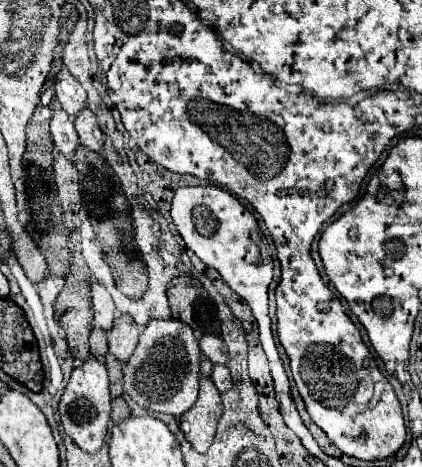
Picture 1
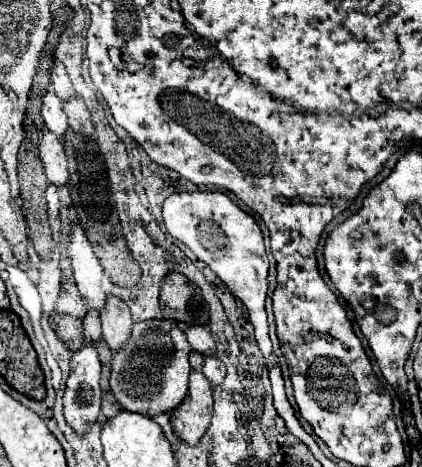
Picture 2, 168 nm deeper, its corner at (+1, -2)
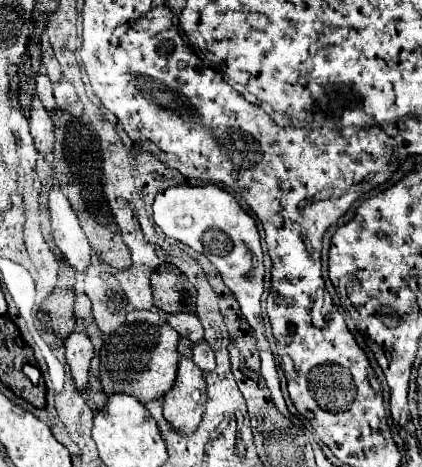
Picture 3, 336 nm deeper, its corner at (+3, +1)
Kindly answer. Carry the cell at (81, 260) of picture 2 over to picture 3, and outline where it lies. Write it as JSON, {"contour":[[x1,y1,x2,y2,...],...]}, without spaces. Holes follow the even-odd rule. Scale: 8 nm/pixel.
{"contour":[[54,185,48,193,48,213,56,247,78,273,84,273,92,263,92,249,76,213,58,185]]}

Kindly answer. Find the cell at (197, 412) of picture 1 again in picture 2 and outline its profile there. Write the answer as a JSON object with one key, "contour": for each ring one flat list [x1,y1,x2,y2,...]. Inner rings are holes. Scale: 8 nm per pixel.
{"contour":[[198,370,190,374,190,390,184,402,172,412,172,430,180,440,194,446,200,444,212,420,212,384]]}

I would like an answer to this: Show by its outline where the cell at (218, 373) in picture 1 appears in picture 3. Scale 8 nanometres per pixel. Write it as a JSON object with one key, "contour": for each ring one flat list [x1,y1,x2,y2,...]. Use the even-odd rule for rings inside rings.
{"contour":[[198,341,192,347,192,361,202,369,202,371,212,371,216,367,214,353,206,341]]}

